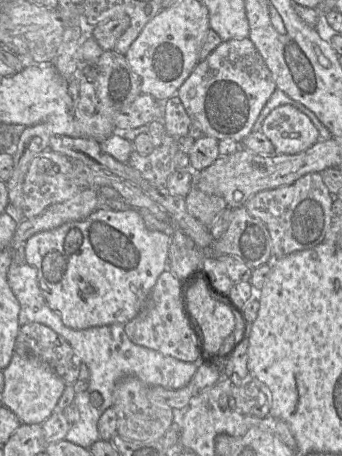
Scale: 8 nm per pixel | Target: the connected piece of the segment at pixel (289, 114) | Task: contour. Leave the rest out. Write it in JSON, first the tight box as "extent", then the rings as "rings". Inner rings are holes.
{"extent":[260,104,319,154],"rings":[[[289,104],[273,109],[260,132],[271,141],[275,154],[300,153],[319,139],[319,131],[309,117]]]}

